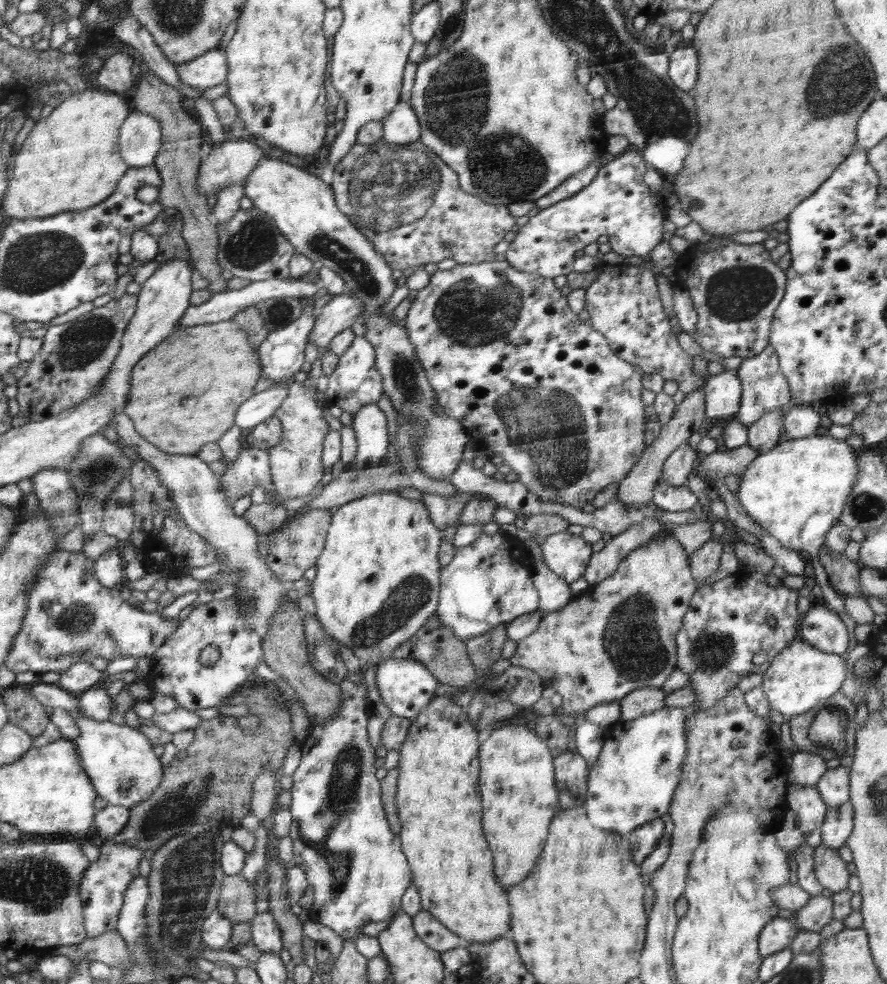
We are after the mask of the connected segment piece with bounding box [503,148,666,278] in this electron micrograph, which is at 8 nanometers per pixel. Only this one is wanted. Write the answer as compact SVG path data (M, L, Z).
M631 148L619 154L608 164L603 164L599 168L598 174L586 188L570 198L543 208L535 216L530 217L527 224L518 228L516 237L511 241L511 249L503 253L503 258L519 271L538 273L544 278L566 276L573 271L572 262L576 258L576 252L596 242L602 234L608 236L612 250L624 257L641 256L644 258L648 256L662 240L662 234L665 232L662 222L666 216L662 208L665 205L664 200L661 199L660 204L652 200L650 188L642 180L644 172L646 172L646 164L638 150Z

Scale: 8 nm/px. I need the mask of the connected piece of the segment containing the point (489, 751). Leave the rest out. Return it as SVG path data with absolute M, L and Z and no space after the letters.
M504 722L503 727L501 725L498 729L489 729L484 735L486 739L480 746L479 754L482 828L484 833L488 834L488 842L492 842L492 850L496 850L495 874L500 874L500 882L504 882L504 886L510 888L514 884L520 884L530 874L544 848L544 842L548 840L550 826L556 814L560 814L559 789L556 786L556 756L550 750L548 742L540 738L536 729L532 730L532 726Z

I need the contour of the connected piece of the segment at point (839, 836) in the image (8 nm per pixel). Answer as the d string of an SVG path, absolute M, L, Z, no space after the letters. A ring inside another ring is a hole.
M853 804L828 806L827 814L821 826L821 844L831 849L839 849L846 844L846 838L854 832L855 814Z

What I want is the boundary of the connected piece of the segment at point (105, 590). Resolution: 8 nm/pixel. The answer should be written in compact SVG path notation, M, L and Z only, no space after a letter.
M60 550L54 557L47 560L47 563L41 568L39 572L39 581L35 582L35 588L31 590L30 609L27 612L26 621L23 624L22 633L19 634L15 640L15 645L12 647L10 657L7 658L7 667L13 672L20 674L24 672L43 673L48 671L64 672L68 669L72 669L72 666L79 665L80 663L92 663L94 658L102 656L110 661L116 660L120 657L131 656L144 656L152 655L162 648L165 641L173 635L178 629L180 624L180 618L169 619L165 618L161 610L155 612L145 612L139 606L129 604L122 596L120 596L121 588L107 587L103 582L100 582L98 575L96 574L97 561L92 560L86 556L83 552L70 552L70 550Z

